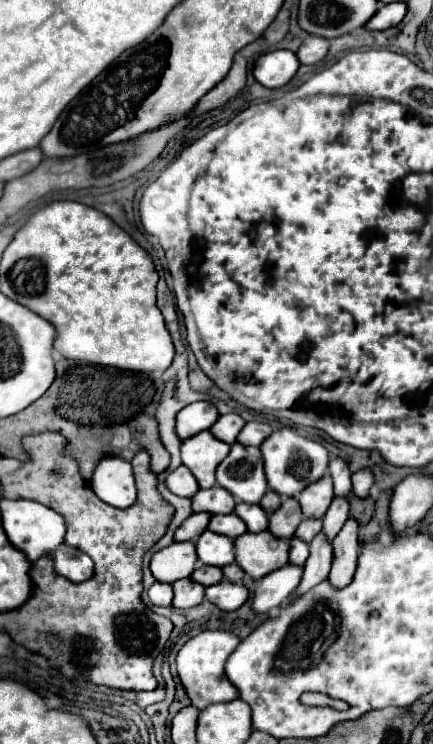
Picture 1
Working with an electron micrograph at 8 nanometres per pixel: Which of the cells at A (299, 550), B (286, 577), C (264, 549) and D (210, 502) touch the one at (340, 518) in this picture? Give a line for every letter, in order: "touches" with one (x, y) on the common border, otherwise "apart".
A: apart
B: apart
C: apart
D: apart

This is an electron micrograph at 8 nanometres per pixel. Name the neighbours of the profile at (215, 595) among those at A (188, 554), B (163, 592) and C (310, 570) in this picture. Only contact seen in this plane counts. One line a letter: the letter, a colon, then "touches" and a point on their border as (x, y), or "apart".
A: apart
B: apart
C: apart

